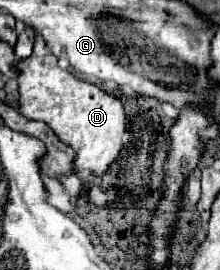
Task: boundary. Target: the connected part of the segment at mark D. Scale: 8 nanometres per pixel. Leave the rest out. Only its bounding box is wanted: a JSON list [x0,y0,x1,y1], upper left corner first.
[20,53,126,175]

